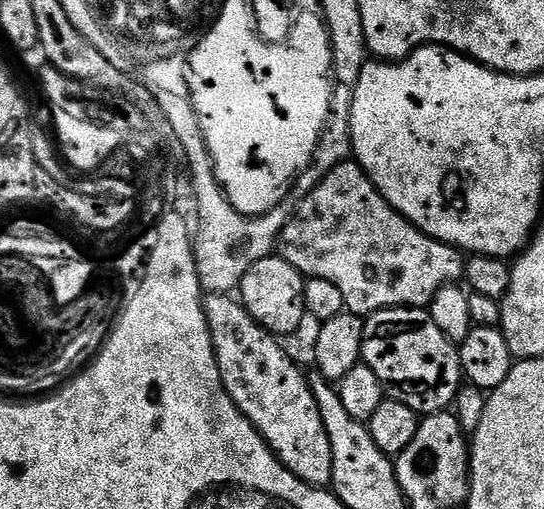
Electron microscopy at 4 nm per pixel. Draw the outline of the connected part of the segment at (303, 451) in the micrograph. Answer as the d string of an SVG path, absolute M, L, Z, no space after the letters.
M208 292L203 299L206 324L210 328L210 340L224 391L244 413L246 420L254 424L287 470L306 484L327 487L334 472L334 456L322 424L322 412L318 412L314 392L310 392L308 374L300 371L295 360L280 347L281 339L262 328L258 320L250 316L244 303L231 293Z

